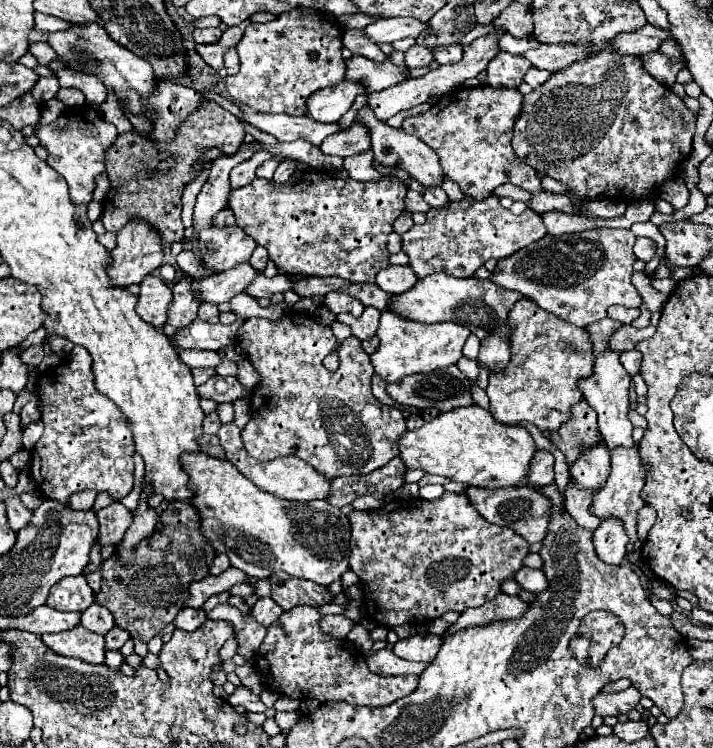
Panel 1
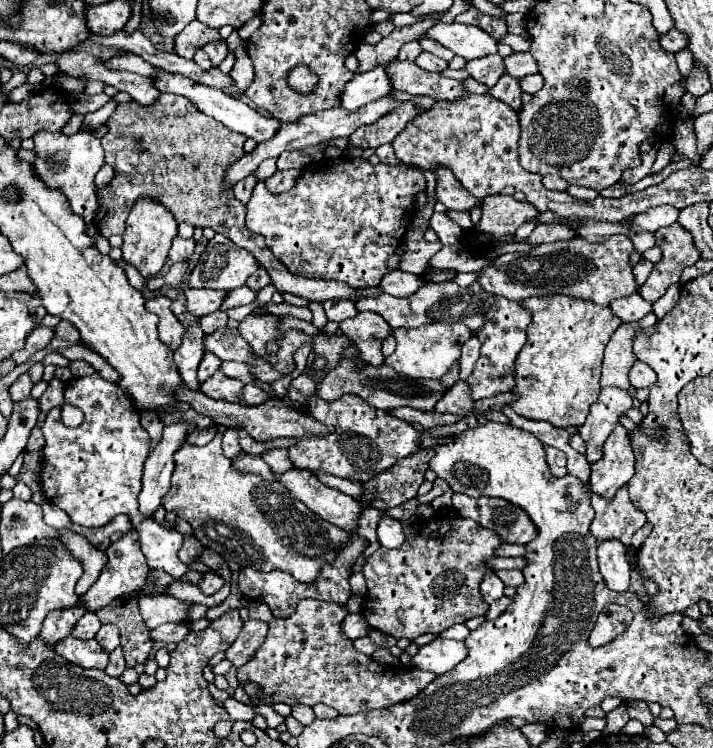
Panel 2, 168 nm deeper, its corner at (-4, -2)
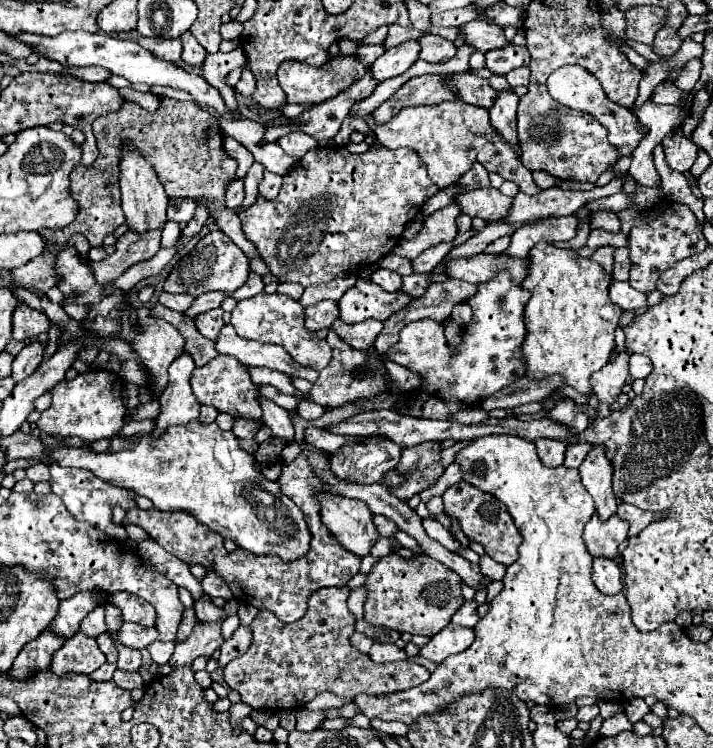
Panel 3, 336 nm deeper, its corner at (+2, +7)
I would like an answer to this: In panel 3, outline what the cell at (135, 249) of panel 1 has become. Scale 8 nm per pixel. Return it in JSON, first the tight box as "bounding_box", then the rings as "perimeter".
{"bounding_box":[120,145,168,233],"perimeter":[[[124,145],[124,153],[120,157],[120,193],[122,193],[122,209],[126,213],[126,223],[130,225],[132,231],[144,233],[152,229],[160,229],[168,219],[166,219],[166,209],[168,209],[168,197],[158,181],[158,175],[154,167],[130,145]]]}

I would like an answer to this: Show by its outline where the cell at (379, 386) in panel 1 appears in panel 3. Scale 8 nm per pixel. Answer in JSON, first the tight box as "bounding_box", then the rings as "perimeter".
{"bounding_box":[330,319,382,351],"perimeter":[[[340,319],[332,323],[330,327],[344,343],[348,343],[352,349],[366,351],[370,343],[374,343],[376,335],[382,331],[380,321],[362,321],[360,325],[344,325]]]}

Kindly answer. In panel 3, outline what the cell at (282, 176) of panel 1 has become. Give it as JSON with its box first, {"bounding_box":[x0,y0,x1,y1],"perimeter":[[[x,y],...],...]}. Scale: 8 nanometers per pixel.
{"bounding_box":[258,171,282,201],"perimeter":[[[264,171],[264,179],[262,179],[260,185],[258,185],[258,193],[260,193],[260,197],[264,197],[266,201],[274,201],[274,199],[278,197],[280,185],[282,185],[282,177],[280,177],[280,175],[270,173],[270,171]]]}

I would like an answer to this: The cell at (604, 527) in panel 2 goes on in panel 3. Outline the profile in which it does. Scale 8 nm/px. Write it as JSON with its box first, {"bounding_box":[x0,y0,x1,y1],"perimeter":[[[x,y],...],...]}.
{"bounding_box":[584,515,628,559],"perimeter":[[[596,515],[584,529],[584,541],[588,553],[592,557],[604,557],[604,559],[618,559],[620,545],[628,537],[628,525],[618,517],[610,517],[606,523],[602,523]]]}

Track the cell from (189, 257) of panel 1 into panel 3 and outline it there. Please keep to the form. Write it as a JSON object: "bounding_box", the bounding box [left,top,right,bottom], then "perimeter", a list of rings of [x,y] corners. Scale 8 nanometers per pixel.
{"bounding_box":[162,221,182,247],"perimeter":[[[168,221],[162,229],[162,247],[172,247],[178,243],[182,231],[180,231],[180,225],[176,221]]]}

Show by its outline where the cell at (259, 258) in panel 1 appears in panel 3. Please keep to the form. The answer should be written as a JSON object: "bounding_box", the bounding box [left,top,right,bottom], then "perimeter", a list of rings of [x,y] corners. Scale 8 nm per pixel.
{"bounding_box":[232,273,264,301],"perimeter":[[[250,273],[250,275],[248,275],[246,285],[244,285],[240,291],[236,291],[232,297],[234,297],[236,301],[240,301],[240,299],[248,299],[248,297],[252,297],[252,295],[260,293],[262,289],[264,289],[262,277],[260,277],[260,275],[256,275],[256,273]]]}

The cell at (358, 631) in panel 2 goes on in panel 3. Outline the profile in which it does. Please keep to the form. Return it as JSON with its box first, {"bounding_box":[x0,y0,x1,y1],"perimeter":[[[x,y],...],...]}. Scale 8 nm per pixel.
{"bounding_box":[348,587,368,619],"perimeter":[[[364,587],[356,589],[350,593],[350,599],[348,599],[348,609],[356,615],[356,619],[362,619],[362,613],[364,613],[364,601],[368,597],[368,591]]]}

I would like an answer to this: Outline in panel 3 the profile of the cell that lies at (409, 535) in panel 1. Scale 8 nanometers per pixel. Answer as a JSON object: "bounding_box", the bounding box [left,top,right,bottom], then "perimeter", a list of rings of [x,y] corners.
{"bounding_box":[364,553,464,637],"perimeter":[[[396,553],[382,557],[368,573],[364,587],[368,589],[364,619],[372,625],[396,629],[410,635],[432,637],[440,633],[464,603],[460,577],[456,577],[456,573],[452,573],[452,569],[448,569],[440,561],[426,555],[414,555],[410,561],[404,561]]]}

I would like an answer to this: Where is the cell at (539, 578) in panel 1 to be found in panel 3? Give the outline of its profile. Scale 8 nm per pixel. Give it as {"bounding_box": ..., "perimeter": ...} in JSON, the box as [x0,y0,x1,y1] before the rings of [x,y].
{"bounding_box":[480,555,506,579],"perimeter":[[[482,555],[482,559],[480,559],[480,569],[482,569],[482,573],[484,573],[486,577],[490,577],[490,579],[502,579],[504,573],[506,573],[506,567],[500,565],[500,563],[496,563],[496,561],[494,561],[492,557],[488,557],[488,555]]]}

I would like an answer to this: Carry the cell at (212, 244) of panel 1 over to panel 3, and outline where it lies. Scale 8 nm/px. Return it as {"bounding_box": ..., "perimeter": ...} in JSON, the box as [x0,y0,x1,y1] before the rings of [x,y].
{"bounding_box":[164,231,250,297],"perimeter":[[[210,231],[206,237],[202,237],[196,247],[186,253],[184,257],[178,259],[178,263],[172,267],[166,283],[164,283],[164,291],[166,293],[188,293],[192,297],[210,293],[210,291],[222,291],[226,295],[232,295],[236,289],[240,289],[246,279],[248,279],[250,267],[248,267],[248,259],[242,253],[242,249],[238,249],[230,237],[226,237],[220,231]]]}

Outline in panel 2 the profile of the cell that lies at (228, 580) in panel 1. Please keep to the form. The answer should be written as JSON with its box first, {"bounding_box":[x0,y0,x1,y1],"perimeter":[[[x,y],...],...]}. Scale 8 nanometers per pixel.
{"bounding_box":[140,596,192,628],"perimeter":[[[146,596],[140,598],[140,610],[146,626],[156,628],[166,622],[184,622],[188,620],[188,610],[192,602],[180,600],[174,596]]]}

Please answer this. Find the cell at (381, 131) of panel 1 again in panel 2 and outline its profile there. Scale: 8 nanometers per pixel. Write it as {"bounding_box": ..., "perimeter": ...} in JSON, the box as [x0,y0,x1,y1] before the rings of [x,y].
{"bounding_box":[434,166,480,210],"perimeter":[[[436,166],[434,176],[436,176],[436,198],[448,210],[470,210],[472,206],[480,204],[478,198],[466,192],[466,188],[456,180],[452,170],[446,170],[446,166]]]}

